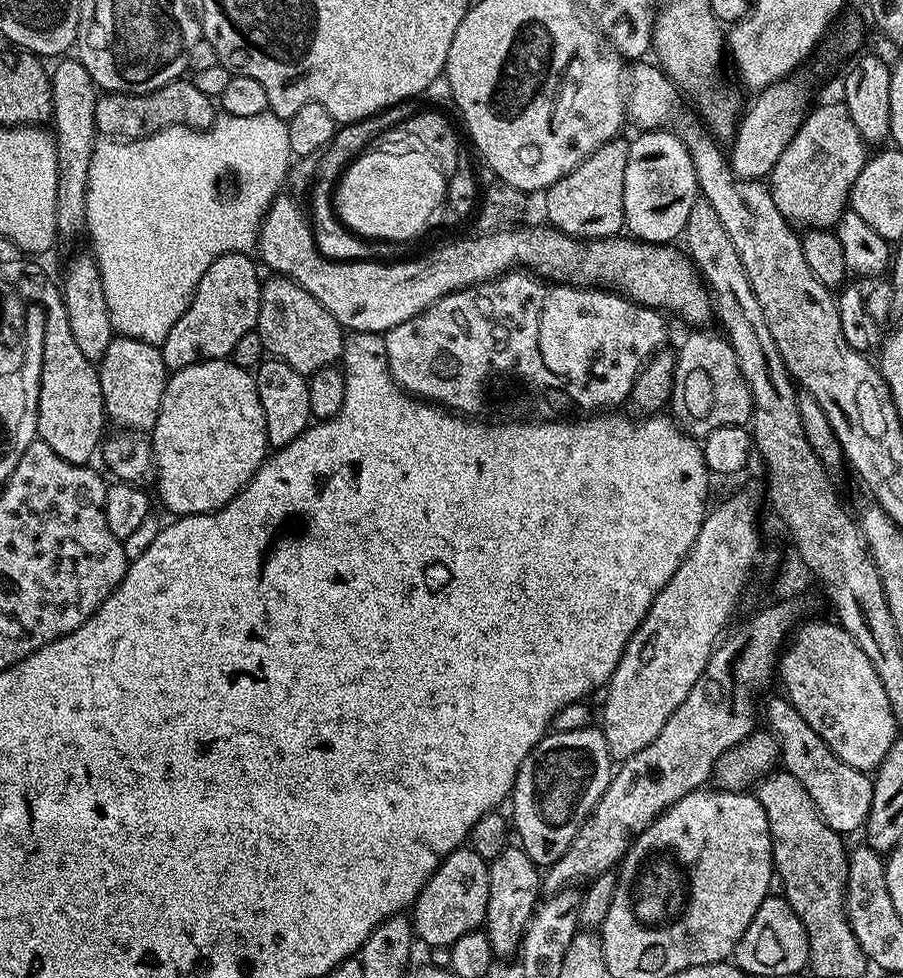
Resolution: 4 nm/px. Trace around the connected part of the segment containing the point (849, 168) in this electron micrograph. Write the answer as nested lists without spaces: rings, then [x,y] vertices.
[[[824,102],[811,109],[800,123],[799,130],[794,138],[782,150],[778,162],[772,167],[770,173],[770,187],[774,206],[786,217],[789,224],[801,226],[808,230],[828,230],[840,221],[840,215],[849,207],[848,195],[858,178],[858,174],[864,168],[866,159],[866,141],[858,134],[858,126],[848,113],[848,107],[843,102]]]

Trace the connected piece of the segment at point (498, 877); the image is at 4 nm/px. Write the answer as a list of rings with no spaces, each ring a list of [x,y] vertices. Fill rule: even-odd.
[[[507,846],[491,861],[488,869],[490,894],[486,906],[486,918],[482,925],[488,941],[497,957],[519,953],[524,943],[524,932],[542,896],[542,872],[537,864],[519,846]]]

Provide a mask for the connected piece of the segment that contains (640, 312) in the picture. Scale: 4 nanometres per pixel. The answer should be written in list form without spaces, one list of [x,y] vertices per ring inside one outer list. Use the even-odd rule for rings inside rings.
[[[513,270],[494,280],[486,280],[482,284],[472,285],[471,288],[460,288],[456,292],[451,292],[450,295],[434,302],[422,314],[414,314],[414,318],[383,333],[384,359],[398,387],[413,397],[429,401],[453,413],[469,418],[535,418],[540,422],[556,422],[561,418],[571,417],[568,416],[571,412],[596,414],[601,410],[615,409],[620,406],[616,404],[622,403],[623,400],[625,403],[631,397],[632,387],[638,374],[644,369],[644,363],[669,343],[668,324],[664,320],[667,320],[665,313],[655,308],[647,308],[645,304],[635,304],[619,292],[595,286],[549,282],[527,270]]]

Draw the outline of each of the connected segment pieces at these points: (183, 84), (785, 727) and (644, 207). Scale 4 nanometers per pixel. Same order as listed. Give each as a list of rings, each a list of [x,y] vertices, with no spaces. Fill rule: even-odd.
[[[188,78],[171,80],[153,92],[134,94],[133,92],[104,92],[97,95],[94,106],[94,122],[97,133],[108,138],[140,140],[174,126],[211,129],[218,115],[213,97],[202,94],[195,82]]]
[[[783,695],[774,697],[765,708],[763,705],[762,716],[763,719],[764,716],[768,719],[767,731],[776,737],[776,743],[780,746],[779,759],[782,761],[783,771],[794,774],[794,778],[798,778],[798,782],[802,782],[806,794],[810,794],[810,802],[814,802],[816,812],[824,819],[826,826],[830,826],[830,830],[841,834],[859,833],[870,814],[872,776],[854,766],[846,766],[846,762],[842,762],[842,758],[834,755],[830,746],[826,746],[826,742],[822,742],[822,738],[818,738],[818,734],[814,734],[814,730],[810,730],[806,718],[802,718],[802,714],[798,714],[798,710],[793,704],[789,704]]]
[[[644,130],[640,137],[628,146],[626,158],[626,182],[622,182],[622,206],[624,207],[624,228],[634,234],[635,239],[658,244],[672,244],[681,239],[686,218],[696,205],[700,187],[694,174],[694,162],[683,139],[669,130]]]

